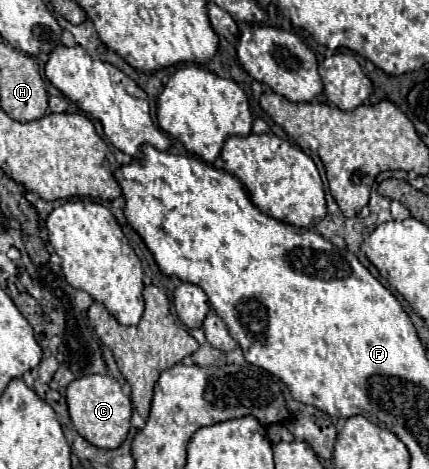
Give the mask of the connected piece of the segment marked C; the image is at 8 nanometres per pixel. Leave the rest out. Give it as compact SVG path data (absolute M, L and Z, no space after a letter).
M88 375L72 381L66 389L70 419L76 431L98 449L116 449L130 431L132 401L122 393L120 383L108 375Z

